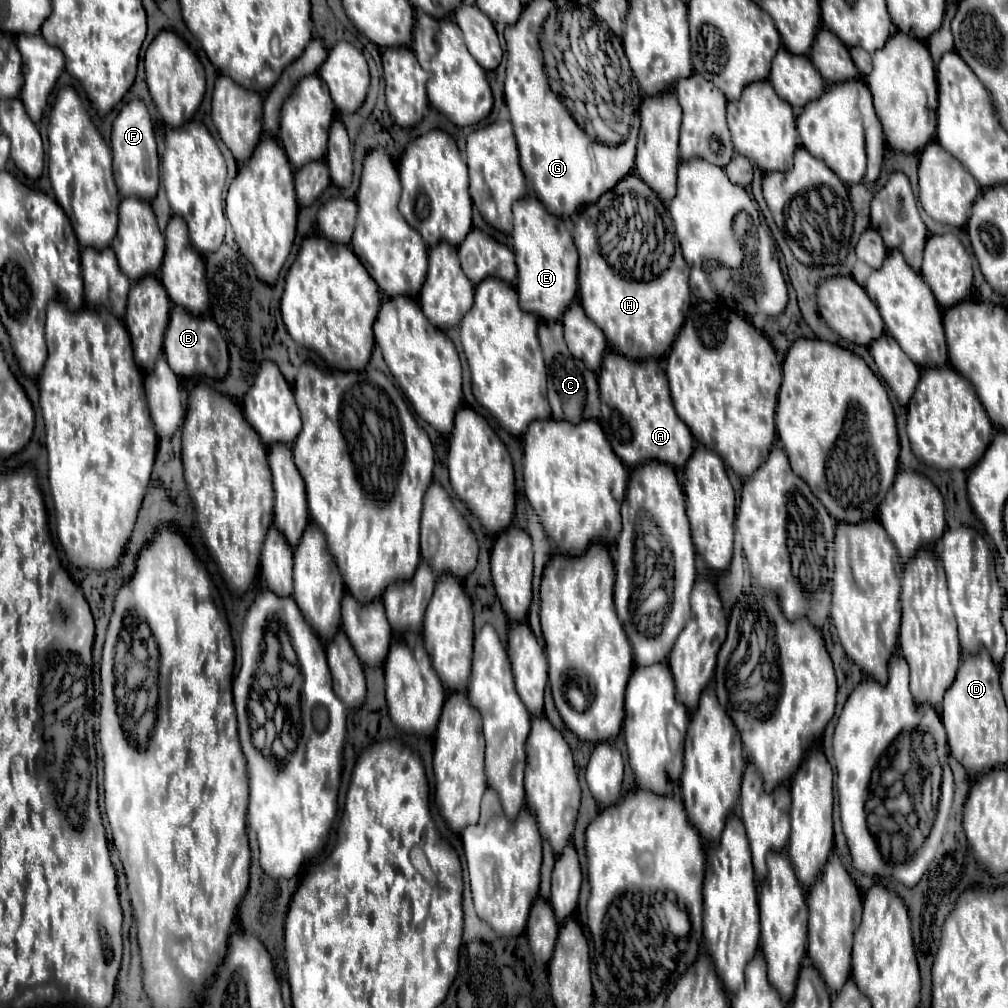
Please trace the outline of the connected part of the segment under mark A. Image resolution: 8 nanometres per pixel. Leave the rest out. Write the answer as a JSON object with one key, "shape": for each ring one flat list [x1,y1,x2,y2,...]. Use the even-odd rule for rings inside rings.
{"shape":[[608,351,598,371,598,385,602,427,612,449,626,463,626,467,636,467,648,459,668,463,676,469,686,465,692,455,694,439,692,433,688,433,688,425,676,417,668,379,662,375,662,369,654,357,646,357,644,361,628,361,628,357]]}

